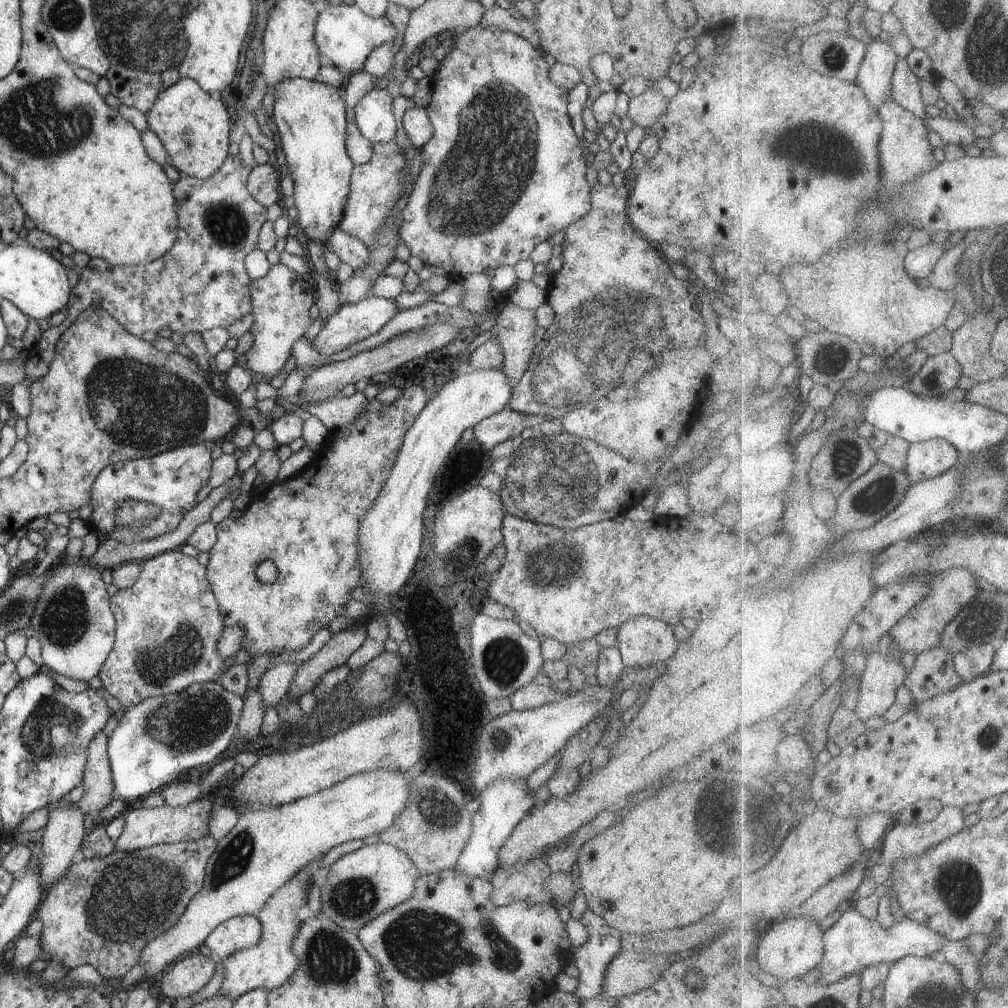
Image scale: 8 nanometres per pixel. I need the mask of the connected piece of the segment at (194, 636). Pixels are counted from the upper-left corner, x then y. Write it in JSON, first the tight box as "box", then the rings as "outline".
{"box":[99,549,226,710],"outline":[[[172,549],[163,553],[158,553],[156,556],[150,559],[141,561],[139,566],[138,578],[125,589],[118,589],[118,591],[110,597],[110,608],[115,618],[115,641],[113,644],[112,652],[108,655],[108,658],[104,661],[104,664],[100,667],[99,677],[102,680],[102,690],[107,690],[108,694],[112,694],[116,700],[119,700],[124,709],[130,710],[137,704],[140,704],[143,700],[149,699],[150,697],[161,697],[162,695],[169,695],[172,693],[180,692],[185,688],[188,688],[193,684],[200,684],[206,681],[214,681],[215,679],[221,678],[220,673],[226,670],[222,669],[224,660],[220,653],[216,650],[216,645],[222,631],[225,626],[222,620],[221,612],[218,608],[214,593],[212,592],[210,583],[207,579],[207,567],[200,564],[196,557],[184,555],[180,549]]]}

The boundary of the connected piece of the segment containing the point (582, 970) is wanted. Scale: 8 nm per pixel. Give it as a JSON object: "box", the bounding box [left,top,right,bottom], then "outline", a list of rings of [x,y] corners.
{"box":[570,907,622,1000],"outline":[[[588,907],[581,918],[582,924],[588,931],[588,939],[579,947],[572,947],[570,952],[571,961],[578,968],[579,980],[574,994],[580,1000],[588,1000],[594,997],[600,997],[603,993],[603,980],[605,979],[605,970],[608,968],[610,961],[622,950],[620,946],[621,932],[612,928],[606,921]]]}

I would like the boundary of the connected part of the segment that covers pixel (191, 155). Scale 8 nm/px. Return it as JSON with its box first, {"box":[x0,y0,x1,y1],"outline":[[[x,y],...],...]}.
{"box":[146,79,230,178],"outline":[[[180,79],[163,90],[146,113],[150,130],[160,138],[171,164],[182,175],[210,178],[230,156],[230,117],[222,100],[210,94],[194,79]]]}

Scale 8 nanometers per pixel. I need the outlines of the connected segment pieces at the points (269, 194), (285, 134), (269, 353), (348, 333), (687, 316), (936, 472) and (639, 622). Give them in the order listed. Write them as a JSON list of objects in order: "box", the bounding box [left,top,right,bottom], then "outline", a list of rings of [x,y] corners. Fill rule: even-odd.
[{"box":[248,163,283,207],"outline":[[[270,163],[253,167],[249,174],[248,186],[252,196],[262,206],[269,207],[282,202],[283,196],[280,193],[281,178],[276,173],[274,166]]]},{"box":[271,77,355,245],"outline":[[[304,77],[278,81],[274,85],[273,97],[274,110],[271,118],[278,128],[289,174],[295,184],[293,198],[298,209],[298,224],[307,239],[313,238],[325,245],[331,234],[339,229],[355,167],[345,147],[345,100],[338,87]]]},{"box":[245,263,314,379],"outline":[[[283,263],[271,265],[266,276],[252,280],[249,289],[254,320],[249,331],[253,335],[253,343],[245,354],[247,369],[252,374],[262,374],[265,379],[271,379],[284,369],[292,346],[313,323],[310,316],[310,308],[314,304],[312,287],[306,276]]]},{"box":[312,297,399,354],"outline":[[[366,297],[355,303],[342,303],[339,310],[327,319],[317,336],[312,340],[312,348],[322,354],[340,352],[340,350],[376,334],[399,312],[393,300],[386,300],[382,297]]]},{"box":[508,182,707,419],"outline":[[[597,182],[591,188],[591,209],[580,220],[570,223],[564,231],[564,242],[562,245],[561,256],[563,258],[562,268],[557,273],[552,274],[549,284],[546,288],[547,303],[552,306],[555,311],[555,319],[548,328],[542,340],[535,346],[533,355],[529,358],[529,367],[526,368],[523,377],[513,383],[513,392],[509,398],[508,408],[527,415],[540,415],[550,419],[558,419],[567,412],[580,408],[588,404],[588,402],[604,400],[608,392],[614,392],[614,388],[619,385],[636,386],[646,371],[654,369],[659,364],[660,354],[670,348],[678,348],[680,346],[688,347],[704,347],[707,344],[707,323],[704,313],[699,313],[698,308],[694,308],[694,303],[701,300],[704,294],[702,288],[694,281],[694,279],[680,280],[676,278],[670,270],[670,261],[667,261],[660,250],[650,241],[640,236],[636,229],[632,226],[627,215],[627,198],[629,191],[622,185],[615,186],[612,183],[603,185]],[[554,379],[559,382],[559,390],[554,394]]]},{"box":[907,439,961,483],"outline":[[[944,439],[913,443],[907,473],[914,483],[924,482],[952,471],[961,462],[957,446]]]},{"box":[617,616,678,668],"outline":[[[635,616],[620,624],[617,630],[617,648],[626,668],[664,666],[665,662],[677,651],[678,640],[672,626],[651,616]]]}]

